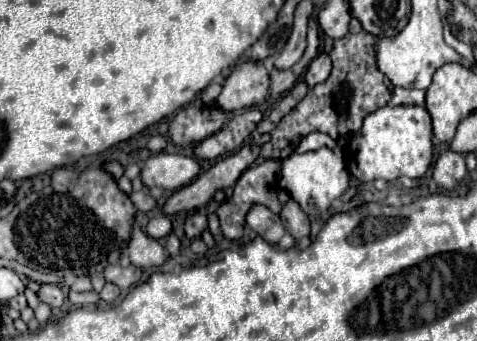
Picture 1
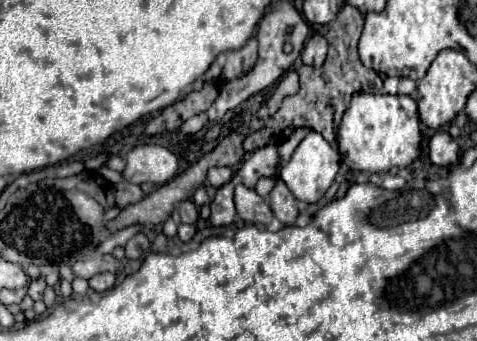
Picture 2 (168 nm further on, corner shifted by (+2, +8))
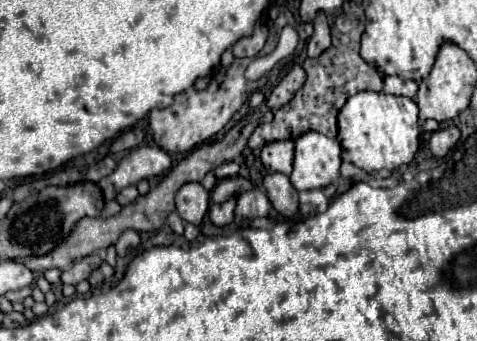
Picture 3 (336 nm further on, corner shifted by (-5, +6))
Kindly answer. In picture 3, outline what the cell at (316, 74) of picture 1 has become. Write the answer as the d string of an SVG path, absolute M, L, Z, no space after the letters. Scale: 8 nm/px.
M318 12L318 16L314 18L314 34L308 40L308 56L310 58L318 58L326 48L330 46L330 24L328 24L328 16L324 12Z

